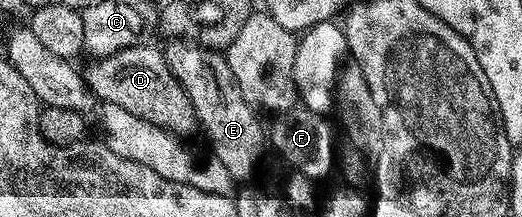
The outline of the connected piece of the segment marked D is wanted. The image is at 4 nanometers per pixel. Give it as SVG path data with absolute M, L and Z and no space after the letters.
M143 45L125 47L107 58L88 61L87 70L82 71L83 79L100 103L112 102L125 108L125 112L133 112L133 116L141 116L141 120L149 120L149 124L187 136L197 126L193 104L177 76L168 68L164 51L160 47L158 50L155 46Z

